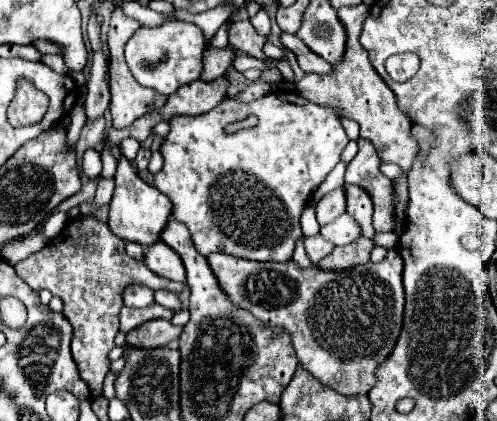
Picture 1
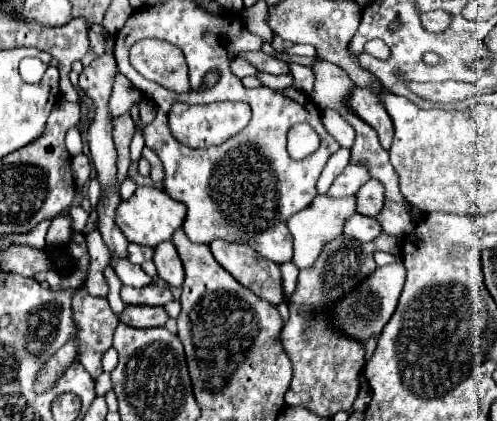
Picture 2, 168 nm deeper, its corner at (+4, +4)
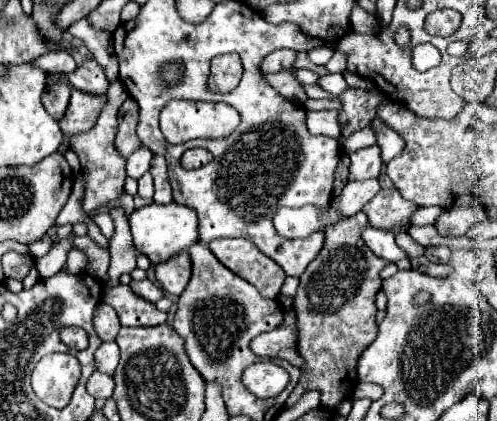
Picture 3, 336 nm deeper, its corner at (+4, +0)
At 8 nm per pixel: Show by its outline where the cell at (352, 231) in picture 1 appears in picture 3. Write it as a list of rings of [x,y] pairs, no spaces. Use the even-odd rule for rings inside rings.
[[[367,228],[363,232],[363,240],[365,244],[383,260],[387,262],[399,262],[403,258],[407,258],[407,254],[395,244],[395,234],[393,232],[383,232],[377,228]]]

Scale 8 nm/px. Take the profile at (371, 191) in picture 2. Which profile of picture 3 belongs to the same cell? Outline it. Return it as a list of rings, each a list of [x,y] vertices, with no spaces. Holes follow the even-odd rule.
[[[379,190],[377,196],[363,206],[363,212],[369,216],[369,224],[381,230],[393,228],[409,228],[411,216],[417,210],[417,204],[409,204],[399,192],[393,190]]]

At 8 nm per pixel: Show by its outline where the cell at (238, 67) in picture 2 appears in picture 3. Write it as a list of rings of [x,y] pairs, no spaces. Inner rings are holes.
[[[275,50],[273,54],[269,54],[269,56],[263,60],[261,68],[263,68],[265,72],[279,72],[279,70],[283,70],[283,68],[291,68],[293,62],[295,62],[295,56],[297,56],[295,50]]]

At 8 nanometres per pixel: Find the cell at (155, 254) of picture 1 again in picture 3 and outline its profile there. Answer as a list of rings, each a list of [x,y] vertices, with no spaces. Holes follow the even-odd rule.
[[[179,252],[171,260],[155,266],[157,280],[169,292],[179,296],[191,280],[191,258],[187,252]]]

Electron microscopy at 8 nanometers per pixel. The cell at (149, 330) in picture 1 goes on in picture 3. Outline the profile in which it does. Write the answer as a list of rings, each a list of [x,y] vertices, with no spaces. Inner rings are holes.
[[[117,284],[107,288],[103,294],[103,302],[111,304],[121,320],[121,326],[159,326],[165,324],[167,312],[161,312],[149,300],[135,296],[129,286]]]

